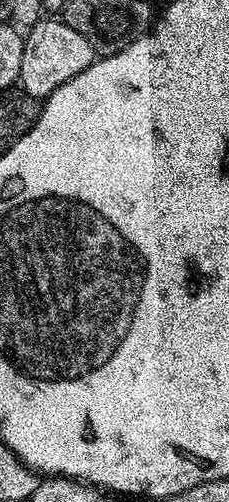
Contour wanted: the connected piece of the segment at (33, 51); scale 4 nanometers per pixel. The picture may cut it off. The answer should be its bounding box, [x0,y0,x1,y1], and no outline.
[18,16,96,98]

